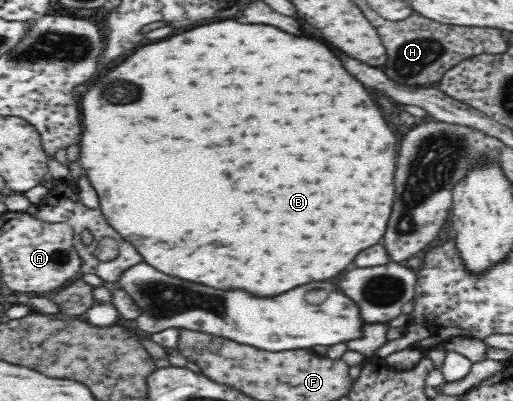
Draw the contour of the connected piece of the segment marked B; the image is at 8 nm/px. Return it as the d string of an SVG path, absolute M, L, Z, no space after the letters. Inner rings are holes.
M239 21L201 25L165 41L139 47L123 63L97 77L93 85L89 84L82 94L81 105L85 119L82 117L84 131L77 141L79 164L98 193L100 210L107 223L137 248L143 261L167 275L177 275L223 291L245 289L257 297L271 297L309 281L339 277L361 249L379 243L385 233L391 215L391 201L395 199L395 137L363 83L347 73L343 63L323 43L289 35L273 25L249 25Z

